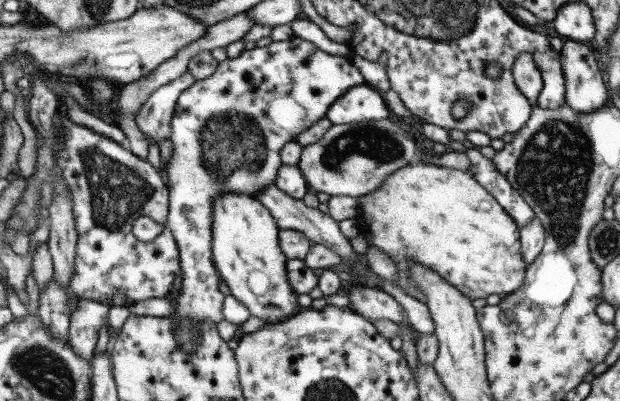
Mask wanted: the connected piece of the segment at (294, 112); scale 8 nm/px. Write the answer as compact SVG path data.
M294 37L288 41L275 41L267 46L257 46L251 50L246 50L240 57L230 58L227 57L223 62L220 62L216 72L212 74L208 79L196 80L196 84L186 89L180 96L177 105L177 112L173 117L172 125L172 139L173 151L169 160L169 166L164 170L167 177L167 185L169 187L169 216L166 223L166 227L172 231L174 238L177 239L177 243L180 249L180 257L182 264L182 287L179 292L179 296L176 299L176 310L172 317L180 318L180 325L178 325L178 340L180 340L180 346L182 350L186 352L196 352L198 343L196 340L200 338L200 335L194 337L194 332L200 332L202 324L204 322L222 322L224 320L224 305L226 297L222 295L220 291L221 275L217 269L217 265L214 261L213 254L213 242L214 242L214 215L215 215L215 202L219 196L222 196L225 192L234 194L245 194L252 198L258 198L265 190L268 190L271 185L277 184L277 178L279 170L283 166L282 162L282 149L286 144L292 142L300 133L304 133L306 129L310 129L310 126L317 124L322 118L326 118L329 115L330 108L333 107L333 103L336 100L341 99L346 92L350 91L350 88L356 87L356 85L367 83L361 70L357 68L353 63L351 55L337 56L326 52L326 50L320 49L312 41L306 41L301 37Z

